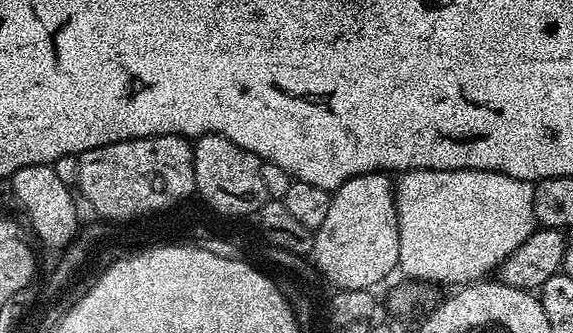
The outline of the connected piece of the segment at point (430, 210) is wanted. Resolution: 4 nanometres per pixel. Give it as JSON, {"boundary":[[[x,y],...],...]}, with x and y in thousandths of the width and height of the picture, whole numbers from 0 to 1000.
{"boundary":[[[717,508],[693,535],[688,607],[698,694],[695,808],[709,817],[723,850],[761,844],[768,856],[805,862],[853,835],[935,685],[932,556],[878,520],[836,508]]]}

